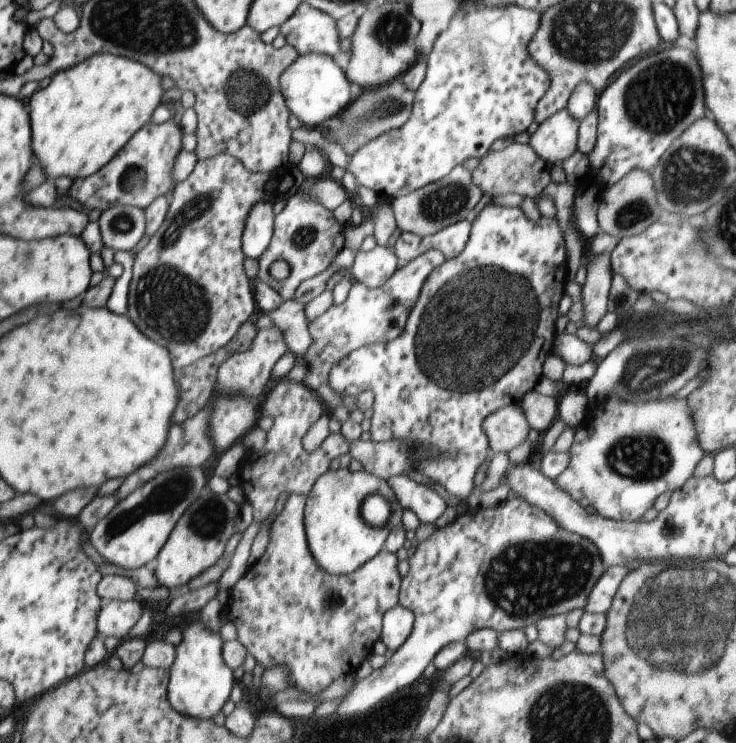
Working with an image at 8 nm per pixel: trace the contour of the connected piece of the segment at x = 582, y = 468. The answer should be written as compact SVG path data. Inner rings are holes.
M609 394L603 402L593 403L586 410L582 423L574 430L573 444L567 450L569 462L553 480L561 490L574 494L582 505L591 505L599 516L615 521L639 521L659 495L677 491L689 481L705 454L686 398L675 399L672 395L661 400L625 402L617 394Z

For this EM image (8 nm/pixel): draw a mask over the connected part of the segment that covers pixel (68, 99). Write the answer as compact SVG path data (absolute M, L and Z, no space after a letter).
M111 53L91 55L81 64L58 72L43 89L28 99L32 124L32 146L48 180L87 178L101 171L145 127L153 112L163 103L161 75L147 64Z

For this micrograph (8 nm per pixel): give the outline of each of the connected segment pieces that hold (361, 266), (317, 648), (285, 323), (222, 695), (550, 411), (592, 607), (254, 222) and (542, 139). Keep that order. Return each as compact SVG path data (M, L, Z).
M376 244L369 251L357 251L347 272L351 281L361 282L367 288L377 288L397 268L396 256L392 249Z
M289 493L282 510L271 521L269 542L265 552L244 572L237 581L226 605L227 620L237 630L236 641L244 646L263 670L271 666L285 666L289 670L292 684L289 688L299 688L309 696L325 690L335 678L354 674L355 670L370 653L373 643L380 640L383 616L389 608L397 605L399 574L397 574L396 554L380 551L373 559L367 560L357 570L345 575L323 572L315 564L306 542L303 515L306 495Z
M293 299L283 301L271 312L260 312L266 315L274 326L282 332L283 340L289 350L297 357L303 355L311 344L304 317L304 304L293 302Z
M200 620L184 628L181 642L175 648L177 658L169 670L169 698L177 712L201 720L211 720L223 708L229 690L233 688L233 676L222 659L222 643L219 632L207 629Z
M532 389L517 404L523 412L523 418L529 428L543 433L554 420L556 403L554 398L547 398Z
M625 565L607 567L601 578L595 583L593 590L590 591L583 611L605 614L618 592L618 587L621 586L621 582L627 574L629 573Z
M261 200L253 204L253 208L249 210L245 218L241 248L243 248L243 254L251 260L257 260L271 240L274 217L271 213L271 206L272 202Z
M563 108L538 124L528 144L551 167L575 152L578 126L579 121Z

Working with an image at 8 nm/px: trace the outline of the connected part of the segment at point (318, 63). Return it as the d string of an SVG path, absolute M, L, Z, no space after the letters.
M317 52L298 54L298 59L279 76L282 95L291 114L307 129L321 126L327 118L337 117L352 102L349 78L329 56Z

